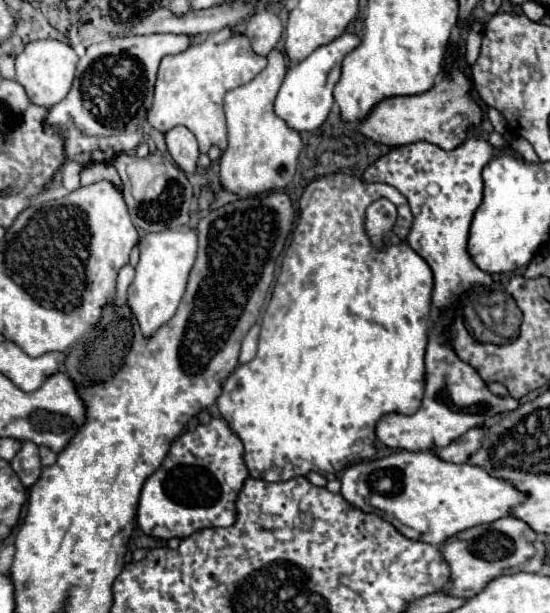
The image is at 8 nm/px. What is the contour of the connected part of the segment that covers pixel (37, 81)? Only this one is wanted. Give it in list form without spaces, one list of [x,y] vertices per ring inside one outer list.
[[[38,39],[28,43],[24,51],[16,57],[16,81],[26,89],[32,103],[50,109],[68,95],[74,81],[76,63],[78,55],[68,43],[56,39]]]

